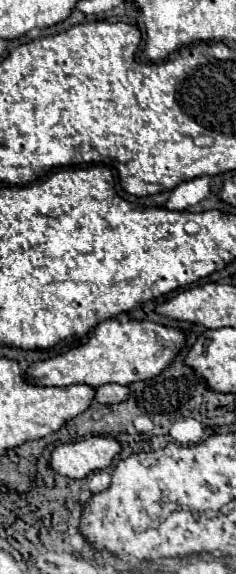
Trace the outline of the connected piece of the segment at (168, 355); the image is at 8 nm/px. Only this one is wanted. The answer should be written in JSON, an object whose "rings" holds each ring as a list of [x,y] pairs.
{"rings":[[[108,319],[100,323],[94,335],[78,347],[56,355],[46,361],[38,361],[28,367],[28,379],[34,385],[54,385],[68,387],[74,383],[86,383],[92,387],[100,387],[106,383],[130,385],[134,381],[146,381],[160,375],[180,353],[186,343],[186,333],[178,327],[158,325],[154,321],[144,319]]]}

